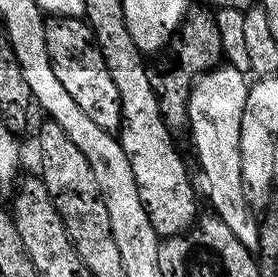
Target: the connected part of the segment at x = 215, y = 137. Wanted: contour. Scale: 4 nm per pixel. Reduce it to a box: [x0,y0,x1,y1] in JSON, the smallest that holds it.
[187,62,261,250]

